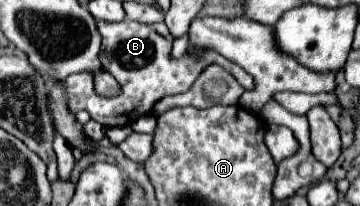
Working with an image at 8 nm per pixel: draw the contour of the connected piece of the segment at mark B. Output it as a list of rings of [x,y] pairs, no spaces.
[[[98,21],[98,29],[102,35],[102,51],[100,51],[102,67],[106,71],[110,71],[118,79],[118,83],[122,83],[122,93],[118,97],[112,97],[112,99],[96,95],[92,77],[88,73],[70,75],[68,79],[64,79],[64,85],[66,85],[66,95],[68,95],[68,107],[74,113],[86,109],[90,113],[90,117],[94,121],[102,123],[104,127],[128,125],[142,115],[150,115],[154,105],[162,97],[186,93],[190,89],[190,85],[196,81],[196,77],[202,73],[202,69],[208,67],[210,63],[216,63],[216,65],[224,67],[228,73],[232,73],[244,89],[254,87],[250,73],[246,73],[240,65],[228,61],[226,57],[222,57],[216,51],[204,49],[204,57],[200,57],[200,61],[192,61],[192,57],[188,57],[188,53],[184,53],[180,59],[172,59],[172,55],[170,55],[172,53],[172,41],[158,35],[148,25],[140,25],[134,21],[120,21],[120,23]]]

